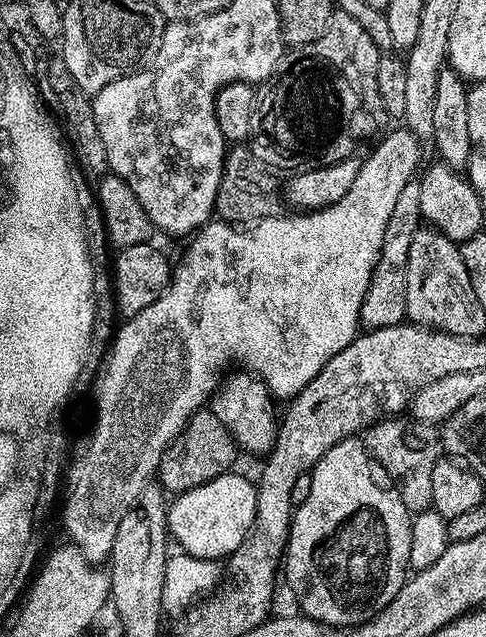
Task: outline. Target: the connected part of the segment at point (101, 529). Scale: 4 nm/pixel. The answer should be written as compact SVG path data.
M400 127L400 129L395 129L391 134L388 135L387 138L384 139L383 142L380 143L379 146L376 147L375 150L372 151L368 157L364 156L362 158L363 166L361 167L361 171L357 171L357 180L353 182L353 187L349 187L349 191L347 194L343 196L342 199L337 199L337 203L333 203L329 207L325 207L324 209L316 209L314 211L303 211L298 215L299 217L283 217L284 215L276 215L274 217L264 217L263 220L257 221L251 224L248 224L246 227L240 227L238 224L225 221L222 219L212 219L207 222L206 225L203 226L202 229L198 230L190 238L191 246L187 249L187 254L183 257L183 262L180 265L176 264L174 266L171 281L167 285L167 289L161 296L158 297L153 303L149 303L149 307L145 307L145 311L141 311L137 315L133 315L132 317L126 318L122 322L123 326L120 327L119 330L115 333L115 342L111 345L111 354L107 357L107 366L103 369L103 374L100 375L99 378L94 378L93 381L93 389L95 385L95 426L91 429L91 434L88 435L87 441L79 441L74 442L73 452L69 457L69 464L65 469L65 496L62 498L63 501L63 529L68 533L70 544L76 545L85 556L90 559L93 563L103 563L108 560L111 556L111 548L113 547L113 539L117 535L117 527L121 527L121 519L125 519L125 511L129 511L129 507L133 507L135 505L135 501L141 495L141 491L146 485L156 476L157 470L159 468L159 460L162 459L164 451L166 451L168 445L171 444L172 441L175 440L177 434L186 427L187 422L191 420L191 416L195 414L195 412L199 409L204 408L210 402L212 393L215 392L216 389L219 388L219 383L221 378L224 376L225 370L228 367L226 365L231 365L236 361L236 366L242 367L246 372L254 373L255 376L260 377L267 384L267 390L271 393L272 398L280 399L279 397L283 397L282 399L290 399L297 394L300 393L301 390L306 387L310 381L313 380L316 375L321 371L321 367L325 367L325 363L329 363L329 359L333 359L333 355L337 355L337 351L341 351L345 347L349 347L349 343L354 341L357 334L361 329L360 322L360 313L362 311L362 303L363 300L366 299L366 292L369 291L369 283L370 276L373 275L374 265L378 261L379 252L382 247L382 239L385 236L385 229L389 226L389 217L393 212L393 207L396 206L397 199L400 198L401 191L404 190L405 185L409 184L413 181L413 178L416 176L417 170L420 168L419 165L419 146L421 146L421 141L418 137L410 132L410 130L406 127Z

